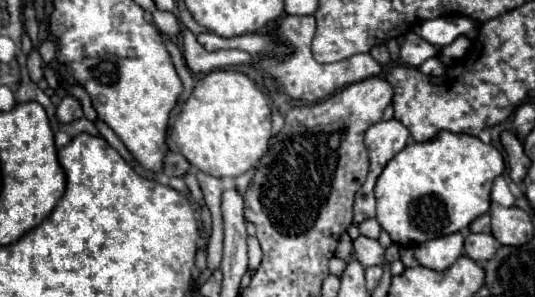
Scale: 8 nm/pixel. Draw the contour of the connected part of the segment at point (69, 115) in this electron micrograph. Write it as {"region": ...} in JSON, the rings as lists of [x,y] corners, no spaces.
{"region":[[[66,97],[56,109],[56,117],[58,117],[60,123],[72,123],[74,119],[80,119],[82,115],[84,115],[82,113],[82,105],[74,97]]]}

